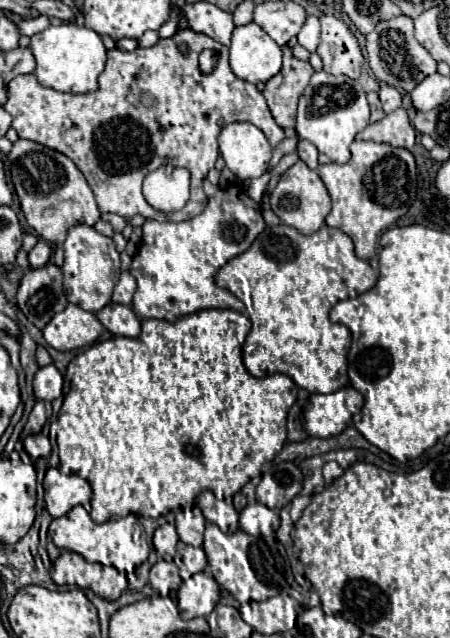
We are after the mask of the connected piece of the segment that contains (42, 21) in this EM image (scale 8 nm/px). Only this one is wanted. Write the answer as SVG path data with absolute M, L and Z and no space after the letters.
M35 16L35 18L23 18L19 22L19 30L23 36L33 36L41 30L45 30L49 26L49 18L47 16Z

